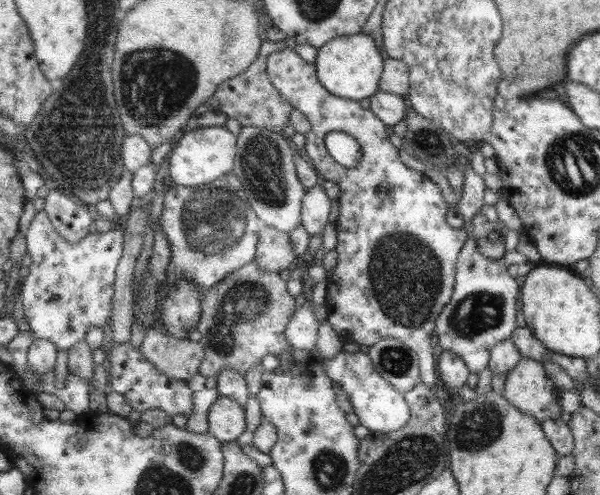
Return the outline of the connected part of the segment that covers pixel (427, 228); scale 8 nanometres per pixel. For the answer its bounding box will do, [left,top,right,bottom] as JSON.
[267,46,468,389]

